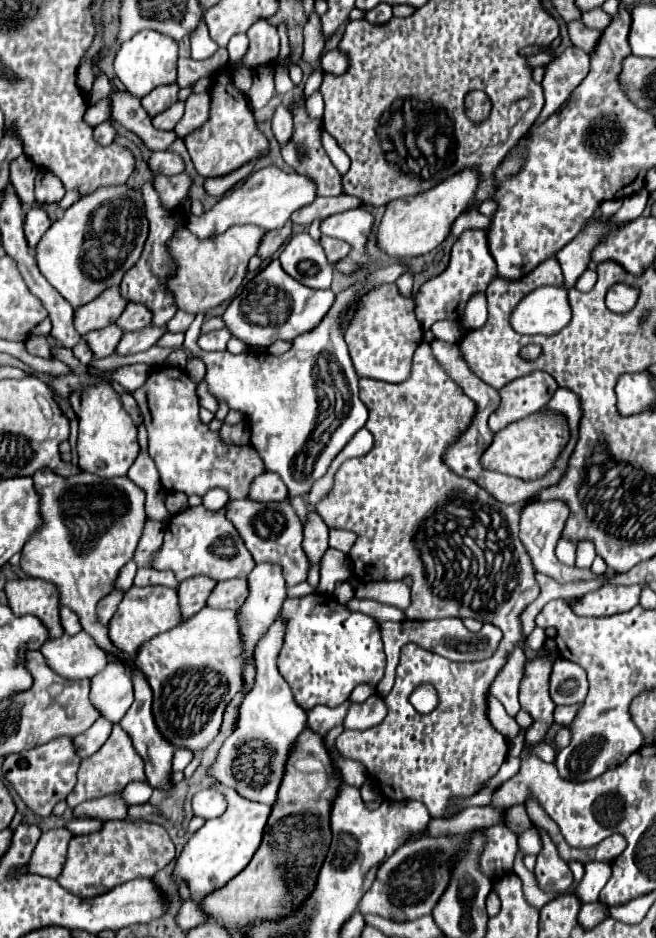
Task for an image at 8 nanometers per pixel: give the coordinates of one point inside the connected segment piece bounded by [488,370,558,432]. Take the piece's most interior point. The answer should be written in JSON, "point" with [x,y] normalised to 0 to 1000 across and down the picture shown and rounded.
{"point":[799,422]}

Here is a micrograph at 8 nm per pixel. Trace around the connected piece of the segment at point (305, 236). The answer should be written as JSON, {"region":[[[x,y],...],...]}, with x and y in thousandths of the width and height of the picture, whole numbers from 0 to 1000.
{"region":[[[470,247],[442,254],[427,271],[427,281],[436,292],[470,307],[497,309],[506,303],[506,284],[500,281],[491,262],[476,256]]]}

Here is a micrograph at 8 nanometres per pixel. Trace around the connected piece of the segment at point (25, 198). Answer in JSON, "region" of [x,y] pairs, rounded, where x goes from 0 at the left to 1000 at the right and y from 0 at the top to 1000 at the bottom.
{"region":[[[30,166],[24,173],[15,175],[15,194],[34,215],[37,226],[43,226],[55,217],[55,211],[52,211],[55,186],[58,186],[58,179],[52,175],[46,175],[46,171],[40,166]]]}

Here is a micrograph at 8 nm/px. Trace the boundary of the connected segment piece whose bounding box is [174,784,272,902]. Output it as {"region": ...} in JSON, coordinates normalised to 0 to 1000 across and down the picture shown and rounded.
{"region":[[[329,836],[329,840],[341,844],[348,853],[345,868],[317,874],[299,889],[293,889],[293,893],[287,896],[287,900],[280,902],[277,910],[268,917],[268,928],[265,928],[265,936],[271,940],[284,938],[290,942],[290,953],[293,959],[299,962],[314,957],[320,951],[338,947],[345,940],[351,940],[360,932],[366,932],[378,923],[378,919],[384,917],[387,908],[399,898],[399,889],[409,870],[415,866],[415,859],[381,855],[363,849],[354,840],[335,840],[335,836]]]}

